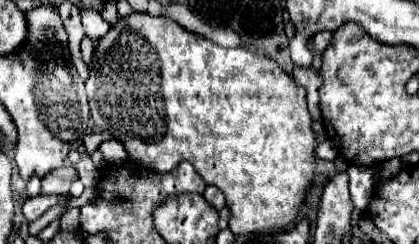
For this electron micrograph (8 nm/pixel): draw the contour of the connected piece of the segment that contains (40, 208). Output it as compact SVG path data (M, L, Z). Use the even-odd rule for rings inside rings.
M39 195L39 197L29 197L23 205L23 215L27 221L35 221L39 219L49 207L65 207L65 201L67 201L67 195Z

